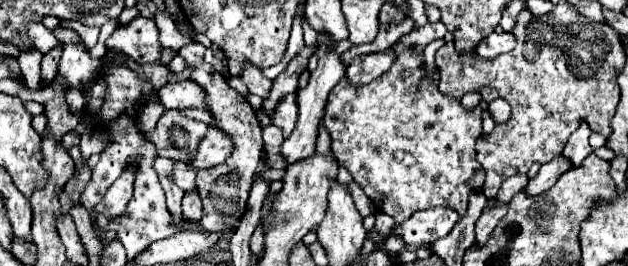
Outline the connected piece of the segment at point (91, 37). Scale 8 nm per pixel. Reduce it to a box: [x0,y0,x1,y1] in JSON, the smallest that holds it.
[62,21,98,49]

